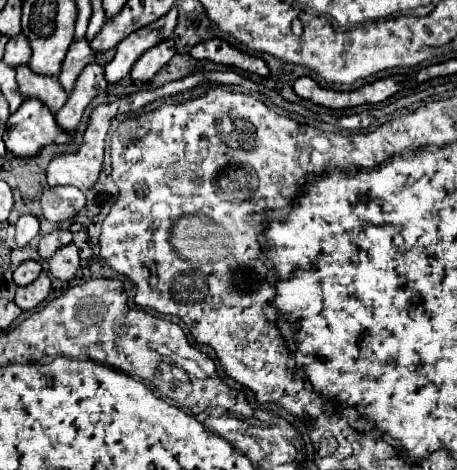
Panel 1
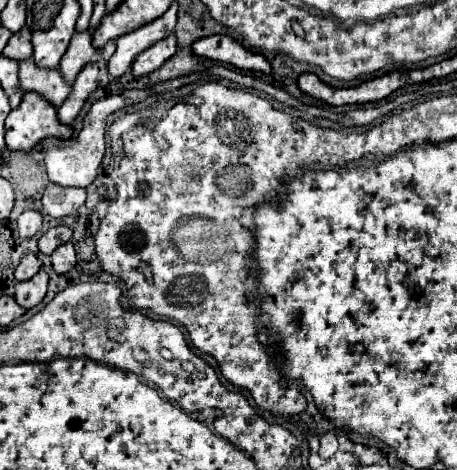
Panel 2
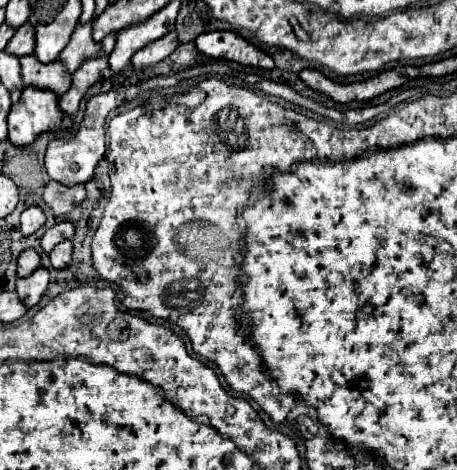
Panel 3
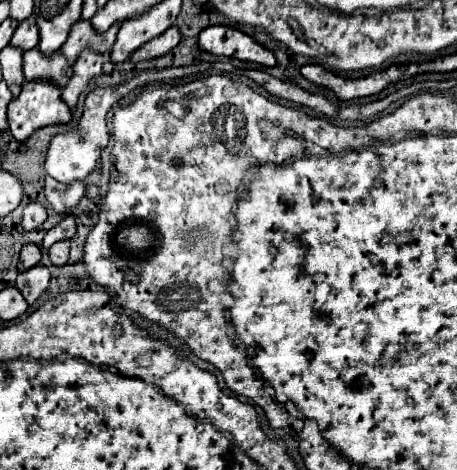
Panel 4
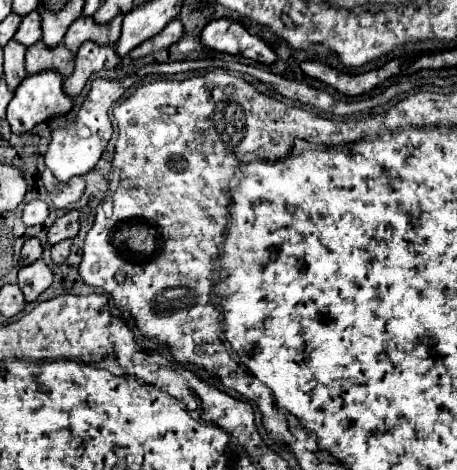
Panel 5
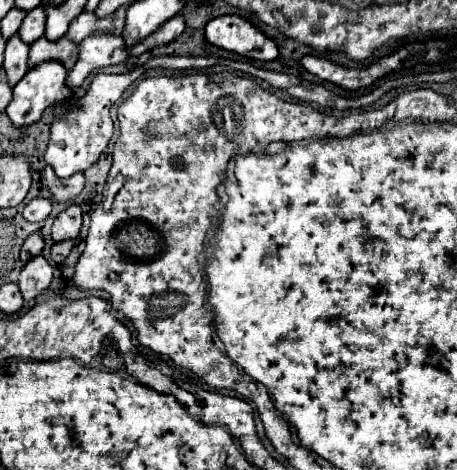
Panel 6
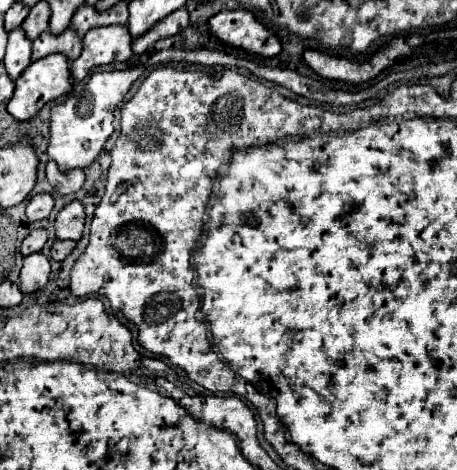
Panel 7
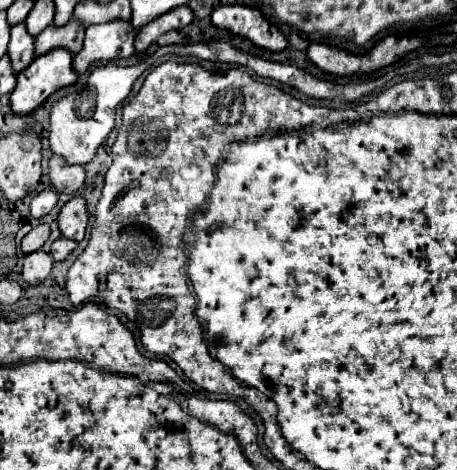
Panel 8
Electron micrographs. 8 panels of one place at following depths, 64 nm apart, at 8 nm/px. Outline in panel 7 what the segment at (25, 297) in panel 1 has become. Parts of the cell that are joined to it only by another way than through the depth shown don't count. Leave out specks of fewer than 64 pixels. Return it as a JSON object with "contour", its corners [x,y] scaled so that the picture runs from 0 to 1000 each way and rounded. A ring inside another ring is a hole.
{"contour":[[[83,536],[53,549],[53,566],[44,579],[44,617],[53,626],[70,626],[74,617],[92,613],[109,587],[109,553]]]}

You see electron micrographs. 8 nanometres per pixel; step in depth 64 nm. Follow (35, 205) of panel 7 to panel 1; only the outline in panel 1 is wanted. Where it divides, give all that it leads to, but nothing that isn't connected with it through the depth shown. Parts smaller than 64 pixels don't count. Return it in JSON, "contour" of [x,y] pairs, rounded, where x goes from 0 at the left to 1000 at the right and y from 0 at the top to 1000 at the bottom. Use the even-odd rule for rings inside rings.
{"contour":[[[74,455],[44,460],[35,472],[35,515],[44,523],[57,523],[83,498],[83,485],[88,485],[88,472]]]}

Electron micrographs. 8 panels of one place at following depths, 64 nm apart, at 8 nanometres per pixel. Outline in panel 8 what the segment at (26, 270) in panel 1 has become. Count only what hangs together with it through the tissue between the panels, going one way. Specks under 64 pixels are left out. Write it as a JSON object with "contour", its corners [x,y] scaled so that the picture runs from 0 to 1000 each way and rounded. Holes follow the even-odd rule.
{"contour":[[[83,477],[79,485],[70,485],[53,506],[48,506],[48,532],[53,540],[66,540],[66,536],[79,536],[96,523],[96,515],[105,511],[109,502],[109,481],[105,477]]]}

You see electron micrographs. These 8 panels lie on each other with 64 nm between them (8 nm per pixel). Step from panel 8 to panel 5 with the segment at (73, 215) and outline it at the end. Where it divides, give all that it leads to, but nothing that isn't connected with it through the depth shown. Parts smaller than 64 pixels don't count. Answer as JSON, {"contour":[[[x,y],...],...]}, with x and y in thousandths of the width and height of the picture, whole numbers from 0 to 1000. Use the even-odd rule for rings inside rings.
{"contour":[[[149,447],[140,460],[131,460],[105,489],[105,515],[127,519],[136,511],[162,506],[175,489],[175,451],[171,447]]]}

